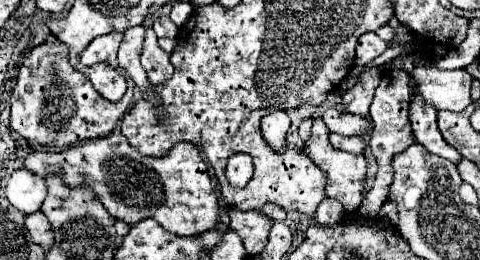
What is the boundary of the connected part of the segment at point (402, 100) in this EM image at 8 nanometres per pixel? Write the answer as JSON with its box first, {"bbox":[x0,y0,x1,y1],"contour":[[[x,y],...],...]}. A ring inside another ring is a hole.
{"bbox":[358,71,414,219],"contour":[[[388,71],[374,95],[374,101],[370,105],[370,117],[372,117],[372,139],[370,139],[370,147],[372,147],[372,155],[376,157],[378,163],[378,173],[376,173],[376,181],[374,187],[364,195],[364,201],[358,209],[358,213],[366,219],[376,219],[380,213],[380,207],[384,205],[384,201],[388,199],[388,189],[394,177],[394,169],[392,169],[392,157],[406,151],[406,147],[410,147],[414,143],[414,135],[412,135],[412,127],[408,121],[408,107],[410,107],[410,97],[412,97],[412,87],[410,87],[410,75],[404,71]]]}

